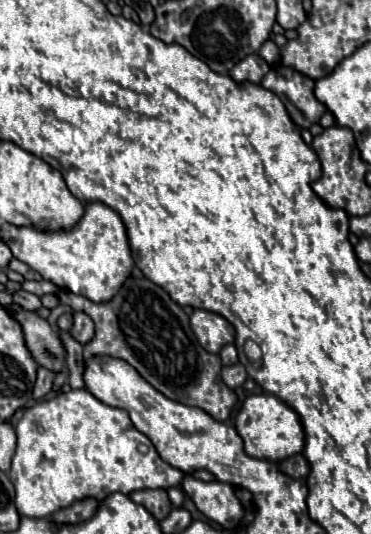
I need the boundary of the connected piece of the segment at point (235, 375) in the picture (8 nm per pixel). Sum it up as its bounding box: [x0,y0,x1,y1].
[222,364,246,390]

